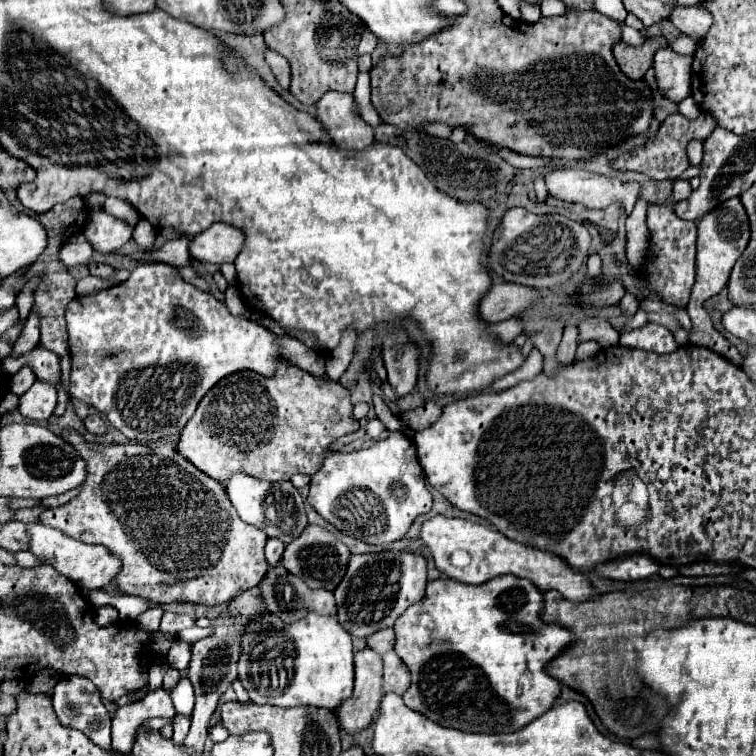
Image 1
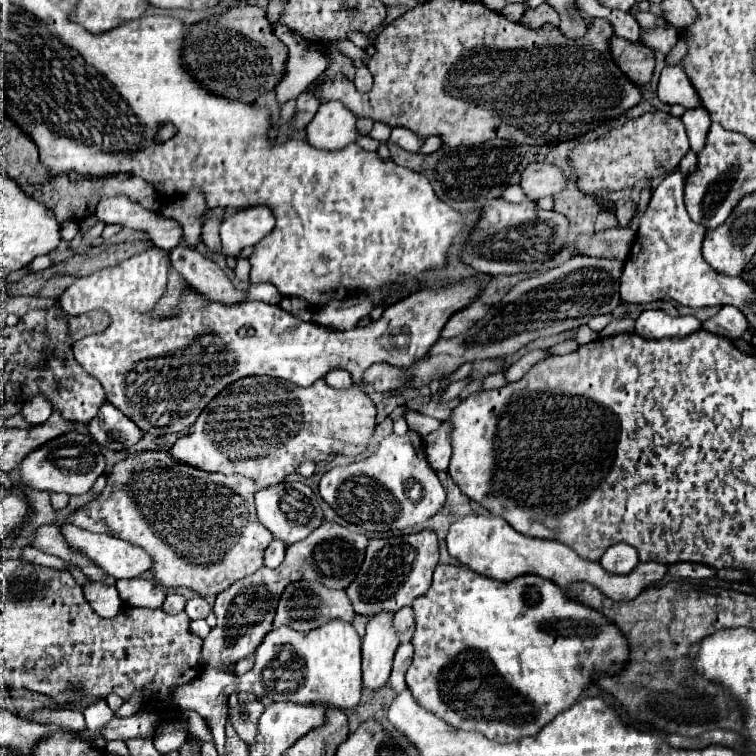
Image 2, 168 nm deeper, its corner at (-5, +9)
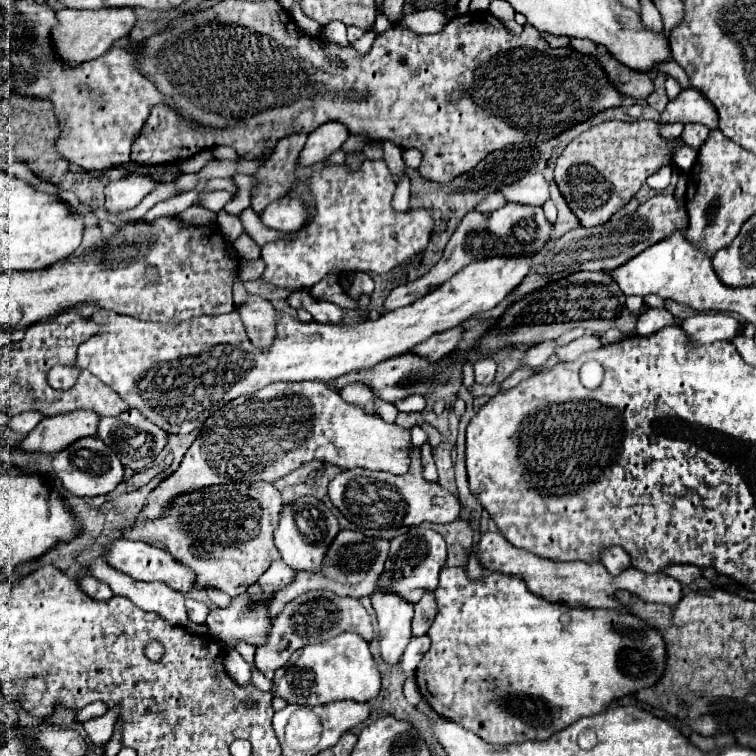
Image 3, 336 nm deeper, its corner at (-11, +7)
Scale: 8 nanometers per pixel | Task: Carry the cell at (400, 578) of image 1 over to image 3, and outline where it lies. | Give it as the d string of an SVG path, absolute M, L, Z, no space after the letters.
M414 528L408 534L400 534L390 540L390 552L384 572L378 578L376 590L396 594L410 604L416 604L424 594L434 592L438 586L438 572L446 562L446 542L442 534L430 528Z

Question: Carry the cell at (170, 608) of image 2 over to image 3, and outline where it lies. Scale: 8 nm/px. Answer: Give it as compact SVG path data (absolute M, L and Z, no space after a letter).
M192 598L186 600L186 612L188 612L188 618L196 624L202 624L206 620L206 614L208 614L208 606L204 602L196 602Z

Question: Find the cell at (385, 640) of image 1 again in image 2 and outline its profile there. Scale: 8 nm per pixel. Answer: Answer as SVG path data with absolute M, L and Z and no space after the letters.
M404 606L402 610L398 610L398 614L394 614L394 626L398 630L400 642L410 642L410 638L414 634L414 614L412 614L412 606Z

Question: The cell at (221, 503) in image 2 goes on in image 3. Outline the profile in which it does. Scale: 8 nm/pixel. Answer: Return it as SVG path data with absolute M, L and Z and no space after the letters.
M270 482L216 484L178 494L164 508L160 518L150 520L138 512L136 518L122 528L122 536L154 544L172 554L180 564L196 572L198 588L214 588L238 596L268 570L272 560L280 558L272 542L280 508L280 492Z

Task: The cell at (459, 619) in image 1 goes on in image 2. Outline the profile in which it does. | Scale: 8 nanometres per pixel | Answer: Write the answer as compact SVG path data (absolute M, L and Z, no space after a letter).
M438 564L434 570L434 582L432 582L430 590L424 596L418 596L414 600L414 616L416 616L416 632L412 638L414 660L406 674L406 682L408 682L412 696L418 700L418 704L422 708L434 712L436 716L446 720L450 726L482 732L486 738L496 740L496 742L514 742L518 738L538 734L538 730L542 730L548 722L552 722L556 718L556 714L568 710L582 696L582 692L588 688L588 684L594 678L598 678L598 674L616 674L618 670L624 670L626 664L630 662L628 640L626 640L624 632L612 620L608 620L604 614L596 612L594 608L582 606L580 602L566 598L566 592L560 586L556 586L554 582L544 580L540 576L532 576L532 574L518 576L512 582L500 582L500 580L476 574L474 570L470 570L466 566Z

